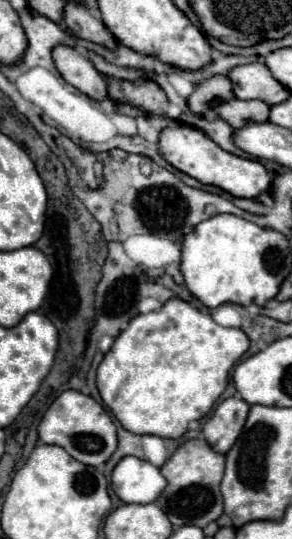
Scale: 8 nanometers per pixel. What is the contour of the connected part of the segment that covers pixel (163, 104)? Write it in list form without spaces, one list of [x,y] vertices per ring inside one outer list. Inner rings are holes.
[[[107,78],[109,98],[113,102],[129,102],[137,108],[143,108],[147,114],[165,114],[169,102],[165,92],[153,80],[127,82],[117,78]]]

